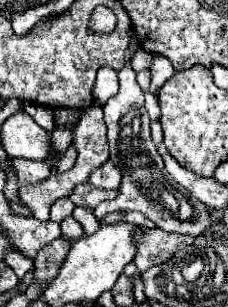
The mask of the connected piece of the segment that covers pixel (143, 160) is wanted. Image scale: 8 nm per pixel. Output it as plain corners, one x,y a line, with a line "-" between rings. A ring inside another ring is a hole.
125,65
117,75
119,75
119,93
103,105
103,111
107,123
111,161
121,169
123,179
119,195
113,201
99,203
93,211
95,217
101,219
111,211
139,211
167,233
183,233
191,237
201,235
211,225
207,207
203,207
203,203
199,203
197,199
191,199
191,195
187,195
187,191
183,191
183,187
179,187
179,183
175,183
169,177
163,159
155,143
151,141
149,115
143,107
143,89
135,79
133,69

